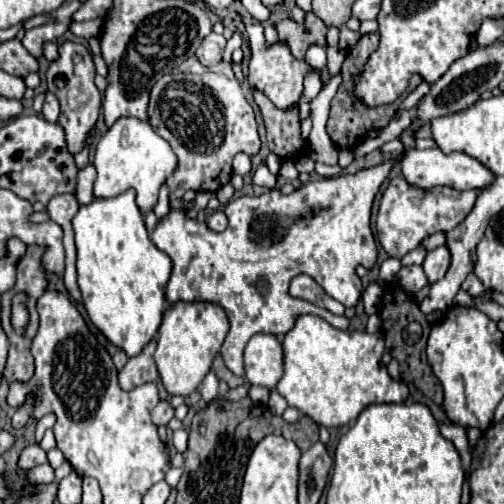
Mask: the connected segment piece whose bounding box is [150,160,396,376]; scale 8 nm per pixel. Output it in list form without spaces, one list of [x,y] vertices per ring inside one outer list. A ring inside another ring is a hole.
[[[386,160],[356,174],[320,178],[300,186],[290,196],[270,190],[260,198],[230,200],[224,206],[228,216],[228,228],[224,232],[212,232],[196,218],[186,220],[188,210],[172,208],[150,234],[156,248],[172,260],[166,302],[206,300],[226,310],[230,328],[220,354],[236,376],[244,376],[244,344],[258,332],[284,336],[292,330],[296,318],[304,314],[320,316],[334,328],[347,330],[349,320],[344,315],[334,315],[308,300],[292,298],[288,292],[290,280],[298,274],[308,274],[328,296],[346,308],[356,306],[362,294],[356,266],[372,270],[378,258],[370,228],[372,202],[394,162]]]

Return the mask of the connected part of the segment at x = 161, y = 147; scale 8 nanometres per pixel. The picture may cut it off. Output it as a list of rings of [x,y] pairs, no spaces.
[[[120,118],[98,142],[94,154],[94,166],[98,178],[94,182],[94,198],[112,198],[128,188],[136,190],[136,204],[142,214],[148,214],[156,206],[160,184],[176,168],[176,156],[166,140],[162,140],[152,126],[136,118]]]

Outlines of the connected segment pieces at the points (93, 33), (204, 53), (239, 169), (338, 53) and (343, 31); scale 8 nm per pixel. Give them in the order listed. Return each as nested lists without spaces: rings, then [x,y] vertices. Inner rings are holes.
[[[88,20],[88,22],[74,22],[70,26],[72,34],[82,38],[82,40],[90,40],[90,38],[100,38],[102,34],[102,20]]]
[[[212,32],[212,34],[208,34],[204,38],[204,42],[200,44],[200,48],[196,50],[196,56],[198,56],[198,60],[204,66],[214,66],[214,64],[218,64],[222,60],[224,46],[226,46],[226,38]]]
[[[236,154],[234,156],[234,172],[236,174],[240,174],[240,176],[244,176],[244,174],[248,174],[250,172],[250,156],[248,154]]]
[[[339,42],[337,46],[328,46],[327,44],[327,51],[330,51],[327,54],[327,68],[331,77],[336,75],[344,62],[346,56],[346,50],[339,48]]]
[[[340,26],[340,48],[350,48],[360,40],[360,32],[352,32],[346,26]]]

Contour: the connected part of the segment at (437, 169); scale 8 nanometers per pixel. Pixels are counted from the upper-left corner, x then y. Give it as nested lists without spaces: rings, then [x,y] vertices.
[[[410,148],[406,150],[404,158],[402,158],[402,176],[420,188],[432,188],[432,186],[450,186],[456,190],[484,190],[492,186],[492,180],[496,180],[496,176],[492,172],[488,172],[488,168],[484,168],[484,164],[480,164],[476,158],[464,154],[464,152],[452,152],[452,154],[444,154],[440,152],[440,148],[432,148],[432,150],[418,150],[418,148]]]

